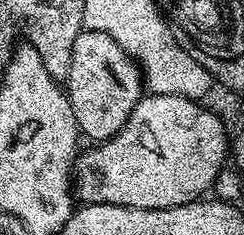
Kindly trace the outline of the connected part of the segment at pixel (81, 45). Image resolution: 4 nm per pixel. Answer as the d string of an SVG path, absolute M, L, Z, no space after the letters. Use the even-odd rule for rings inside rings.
M84 29L79 32L77 41L73 41L65 90L80 132L86 138L88 135L91 141L102 141L111 139L123 128L144 94L145 86L139 64L127 55L113 37Z

